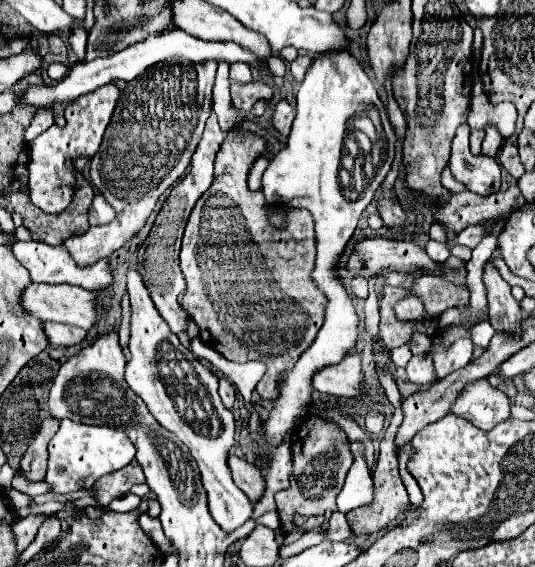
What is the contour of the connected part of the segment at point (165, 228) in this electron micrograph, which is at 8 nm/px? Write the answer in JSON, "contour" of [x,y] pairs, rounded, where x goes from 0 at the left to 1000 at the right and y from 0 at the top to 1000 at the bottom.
{"contour":[[[400,196],[393,199],[385,224],[381,224],[381,238],[359,273],[359,287],[355,287],[355,302],[344,316],[336,316],[318,344],[310,347],[303,369],[292,379],[292,390],[280,404],[280,414],[273,418],[273,425],[258,436],[258,471],[254,478],[262,481],[262,489],[269,492],[273,510],[280,513],[280,524],[292,538],[292,545],[299,549],[299,556],[307,559],[307,566],[318,573],[318,580],[336,594],[336,601],[351,612],[351,591],[348,591],[348,577],[351,577],[351,556],[348,549],[336,541],[333,524],[336,517],[348,510],[348,496],[344,485],[336,481],[336,464],[333,464],[333,446],[336,446],[336,425],[340,425],[340,411],[351,390],[351,379],[363,365],[363,358],[374,351],[374,344],[381,337],[389,337],[389,330],[396,326],[396,309],[400,309],[400,277],[411,263],[419,249],[419,231],[411,231],[407,210],[400,203]]]}

